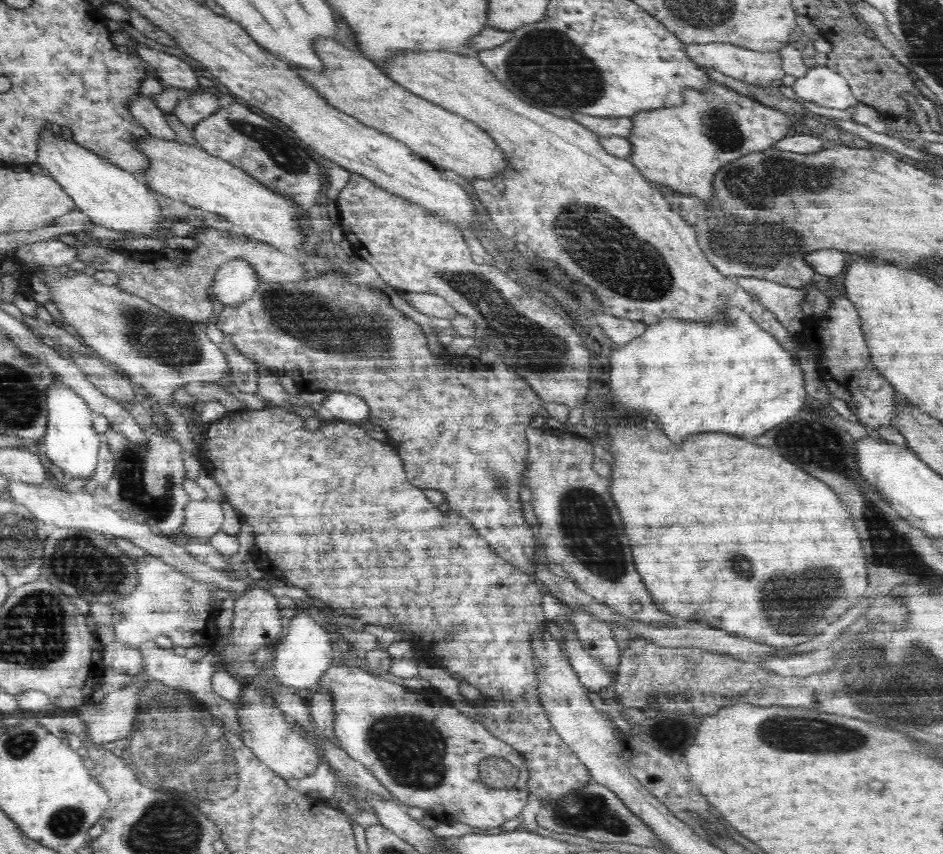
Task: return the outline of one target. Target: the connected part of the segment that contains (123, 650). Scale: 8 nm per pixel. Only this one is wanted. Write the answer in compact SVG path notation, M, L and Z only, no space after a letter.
M112 641L103 645L103 664L134 678L144 672L144 657L137 647Z

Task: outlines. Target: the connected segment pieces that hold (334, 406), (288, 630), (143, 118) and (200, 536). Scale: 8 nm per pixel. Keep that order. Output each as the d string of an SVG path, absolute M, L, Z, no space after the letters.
M344 392L328 393L321 402L320 411L345 422L357 423L369 416L369 406L363 398Z
M299 603L294 615L285 622L285 632L276 644L276 652L270 662L277 680L293 690L315 686L324 672L338 662L337 653L332 648L335 639L325 625L312 618L308 606Z
M142 93L136 94L130 100L128 109L134 115L134 119L140 122L151 136L159 137L160 140L179 140L176 133L172 131L164 111L157 107L151 97Z
M190 500L184 507L184 522L182 523L179 539L206 543L222 530L224 515L218 501Z

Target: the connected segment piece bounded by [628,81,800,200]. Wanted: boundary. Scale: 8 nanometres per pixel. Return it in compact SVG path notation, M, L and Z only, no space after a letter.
M710 81L708 88L701 92L695 89L682 89L684 101L670 108L641 109L632 116L632 130L628 140L632 143L631 163L642 173L642 176L653 185L664 184L667 188L684 196L696 196L700 200L712 198L712 180L716 172L726 164L746 156L756 150L764 150L790 134L792 122L800 120L796 116L786 116L779 110L764 106L753 98L740 96L739 90L731 84L724 85Z

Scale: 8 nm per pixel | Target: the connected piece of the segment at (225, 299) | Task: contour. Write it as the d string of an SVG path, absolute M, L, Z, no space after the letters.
M234 259L224 263L217 270L209 293L223 305L236 306L248 300L261 283L250 263Z

